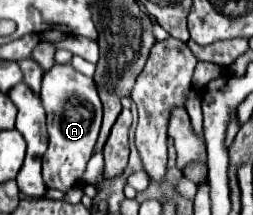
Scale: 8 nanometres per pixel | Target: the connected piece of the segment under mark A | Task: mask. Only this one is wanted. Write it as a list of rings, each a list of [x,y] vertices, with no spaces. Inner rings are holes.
[[[55,63],[49,71],[45,71],[39,97],[47,111],[47,131],[49,131],[49,149],[43,157],[43,181],[45,187],[59,189],[65,193],[71,187],[79,185],[85,165],[93,155],[93,147],[99,135],[101,115],[103,115],[101,99],[97,95],[95,81],[75,71],[71,63],[65,65]],[[69,103],[73,103],[73,107]]]

